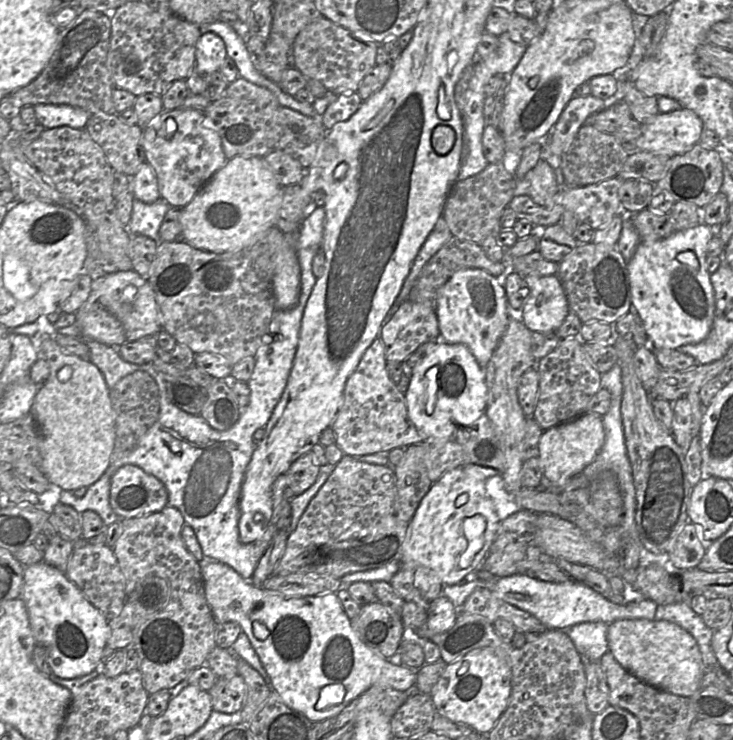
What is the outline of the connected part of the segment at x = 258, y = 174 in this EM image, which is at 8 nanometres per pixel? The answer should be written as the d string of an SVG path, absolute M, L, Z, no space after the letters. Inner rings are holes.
M235 156L229 159L226 164L220 168L213 176L204 184L204 186L198 191L192 201L180 210L180 223L182 226L182 233L185 237L185 243L190 246L213 253L225 253L236 252L247 246L253 245L257 242L265 232L276 225L277 215L282 203L282 186L276 180L272 169L265 161L264 157L257 156Z

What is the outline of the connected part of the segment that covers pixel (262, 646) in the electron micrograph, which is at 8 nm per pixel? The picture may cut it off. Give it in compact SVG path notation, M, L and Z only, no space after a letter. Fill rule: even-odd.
M202 559L201 574L206 600L217 623L237 622L247 635L269 675L271 688L290 708L312 721L337 716L354 699L372 686L386 690L416 691L416 673L405 665L394 665L367 646L357 635L336 593L306 597L285 597L242 578L232 567L218 560Z

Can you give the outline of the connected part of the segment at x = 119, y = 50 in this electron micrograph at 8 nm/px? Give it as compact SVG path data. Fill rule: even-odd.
M127 1L108 17L111 21L108 63L116 88L135 96L145 93L161 96L174 81L186 80L195 66L196 43L201 36L199 25L174 13L159 13L138 1Z

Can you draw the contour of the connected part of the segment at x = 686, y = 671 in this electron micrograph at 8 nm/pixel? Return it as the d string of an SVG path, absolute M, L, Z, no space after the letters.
M616 620L608 624L607 640L609 651L617 662L641 681L684 697L701 689L701 652L694 637L681 626L666 620Z

